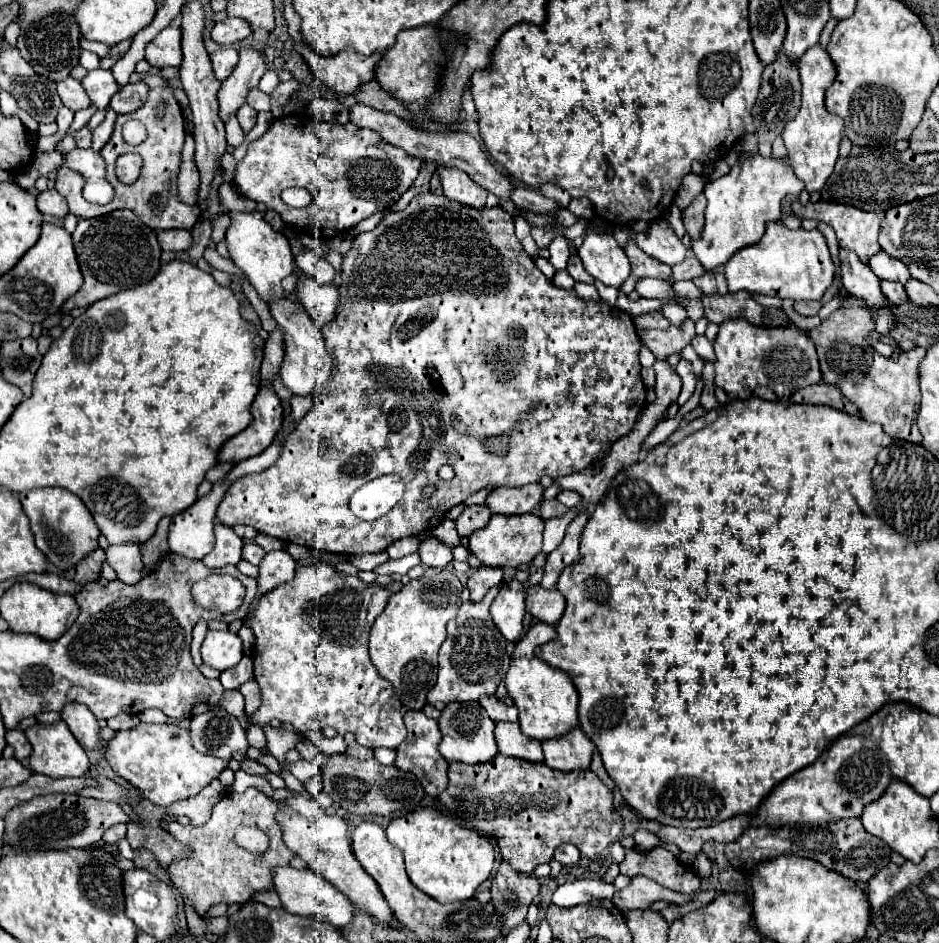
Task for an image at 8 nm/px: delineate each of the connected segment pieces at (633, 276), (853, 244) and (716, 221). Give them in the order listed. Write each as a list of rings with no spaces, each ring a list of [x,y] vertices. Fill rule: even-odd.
[[[630,242],[630,246],[626,246],[624,252],[626,252],[626,256],[630,258],[630,264],[632,264],[632,272],[630,272],[628,280],[622,284],[622,290],[626,294],[634,290],[634,286],[640,278],[660,278],[660,280],[670,278],[672,268],[668,264],[662,264],[662,262],[654,260],[646,252],[642,252],[634,242]]]
[[[810,202],[802,210],[800,218],[816,218],[830,224],[836,230],[840,248],[856,252],[864,264],[882,250],[878,244],[880,222],[884,218],[882,212],[864,212],[836,202]]]
[[[760,154],[740,156],[738,164],[732,166],[730,174],[710,182],[704,190],[708,198],[706,222],[700,238],[692,240],[694,256],[708,272],[722,268],[734,252],[756,244],[764,236],[766,224],[782,218],[782,198],[786,194],[800,194],[802,188],[804,182],[794,176],[786,160],[762,158]]]

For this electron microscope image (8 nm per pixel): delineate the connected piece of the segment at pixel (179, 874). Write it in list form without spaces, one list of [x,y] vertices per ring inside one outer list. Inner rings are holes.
[[[248,788],[242,794],[230,792],[226,794],[212,810],[212,818],[204,826],[182,826],[178,822],[172,822],[166,826],[166,830],[182,840],[182,844],[188,844],[194,850],[194,858],[178,858],[168,866],[170,880],[182,892],[190,906],[198,914],[206,914],[206,910],[214,904],[226,902],[234,904],[234,900],[250,900],[254,892],[270,890],[272,884],[272,868],[276,866],[288,866],[294,858],[294,852],[286,848],[282,842],[282,832],[278,828],[278,822],[274,814],[278,812],[278,804],[270,800],[264,792],[258,788]],[[238,826],[258,826],[270,836],[270,850],[262,856],[254,856],[246,850],[242,850],[234,842],[234,830]]]

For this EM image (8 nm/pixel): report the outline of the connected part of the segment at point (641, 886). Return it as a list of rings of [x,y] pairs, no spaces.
[[[634,876],[626,888],[614,892],[612,902],[622,912],[628,912],[628,910],[636,910],[636,908],[650,908],[656,900],[672,900],[674,904],[684,904],[684,902],[692,900],[694,896],[696,894],[686,898],[686,894],[674,894],[672,890],[658,886],[654,880],[650,880],[646,876]]]

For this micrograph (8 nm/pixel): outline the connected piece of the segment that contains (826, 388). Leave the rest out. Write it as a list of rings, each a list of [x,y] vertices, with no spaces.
[[[826,382],[806,386],[806,390],[798,390],[790,400],[794,404],[824,404],[824,406],[832,406],[848,414],[858,414],[858,408],[848,398],[844,398],[840,388],[826,384]]]

